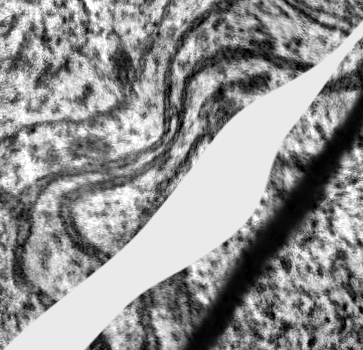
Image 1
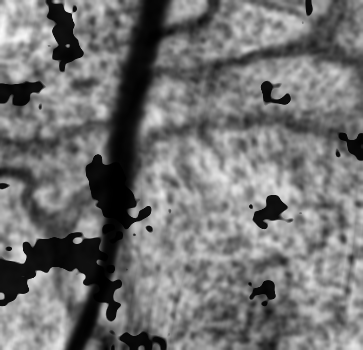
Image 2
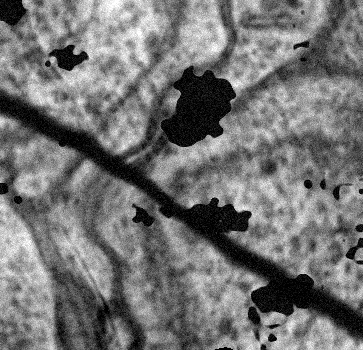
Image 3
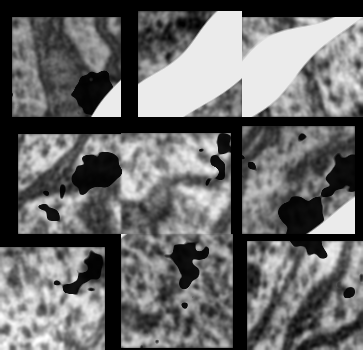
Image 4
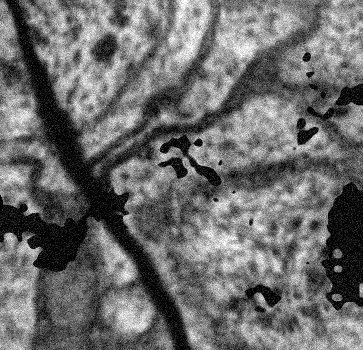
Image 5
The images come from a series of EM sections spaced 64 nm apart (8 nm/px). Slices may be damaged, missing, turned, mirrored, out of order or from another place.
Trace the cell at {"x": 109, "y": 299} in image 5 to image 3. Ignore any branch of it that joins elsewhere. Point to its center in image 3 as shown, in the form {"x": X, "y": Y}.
{"x": 118, "y": 337}

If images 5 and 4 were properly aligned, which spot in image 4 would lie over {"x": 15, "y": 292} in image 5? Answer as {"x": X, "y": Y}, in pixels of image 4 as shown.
{"x": 19, "y": 70}

